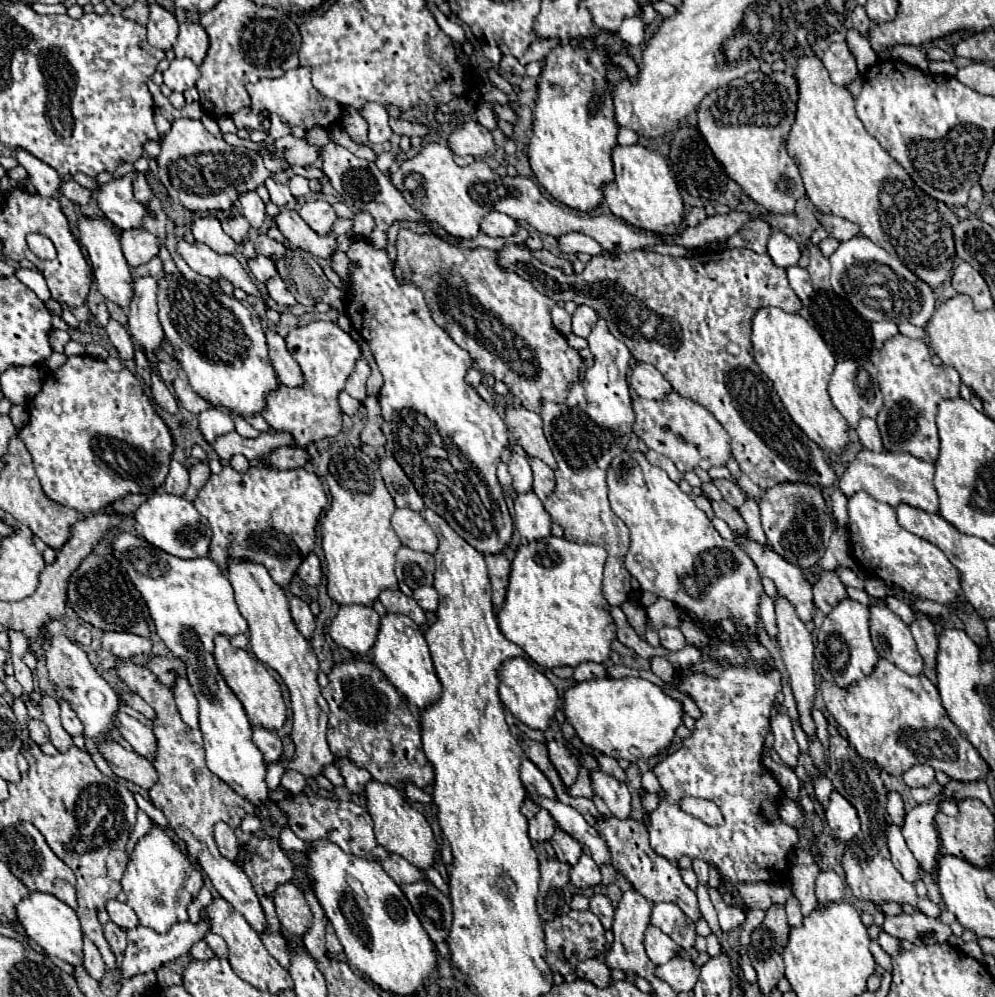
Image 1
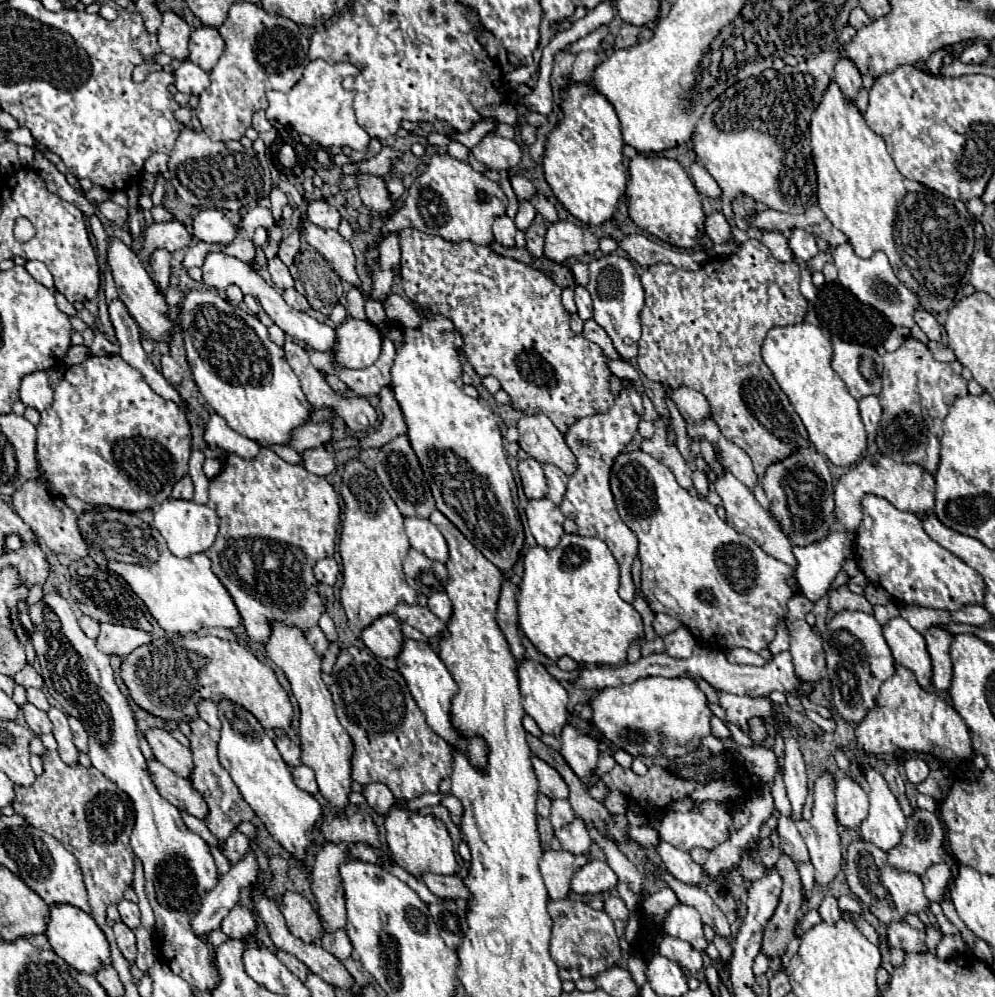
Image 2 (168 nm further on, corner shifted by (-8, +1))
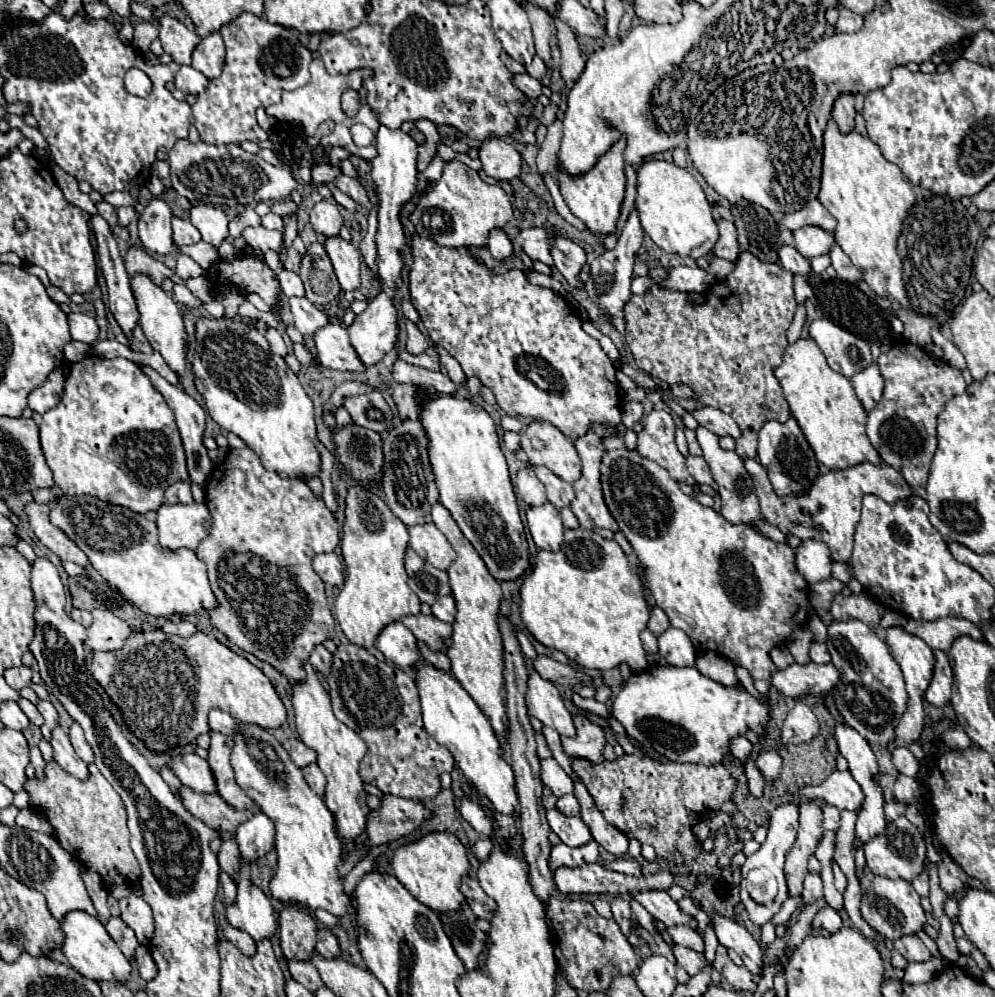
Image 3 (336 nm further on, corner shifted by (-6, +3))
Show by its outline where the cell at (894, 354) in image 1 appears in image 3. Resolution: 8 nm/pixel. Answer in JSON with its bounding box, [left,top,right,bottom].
[866,342,966,488]

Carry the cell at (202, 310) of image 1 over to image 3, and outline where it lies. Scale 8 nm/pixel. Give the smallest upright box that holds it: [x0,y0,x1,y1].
[192,314,320,478]

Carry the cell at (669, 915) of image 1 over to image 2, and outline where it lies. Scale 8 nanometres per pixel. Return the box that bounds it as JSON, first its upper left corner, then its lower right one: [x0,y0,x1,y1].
[664,904,708,952]

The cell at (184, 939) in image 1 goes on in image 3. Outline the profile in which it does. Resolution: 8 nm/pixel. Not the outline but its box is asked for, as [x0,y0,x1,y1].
[234,812,274,864]

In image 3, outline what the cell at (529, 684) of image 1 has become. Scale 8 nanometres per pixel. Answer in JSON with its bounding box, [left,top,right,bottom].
[526,670,574,736]

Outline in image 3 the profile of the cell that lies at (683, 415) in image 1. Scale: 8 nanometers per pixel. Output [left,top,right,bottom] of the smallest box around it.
[744,458,914,562]

